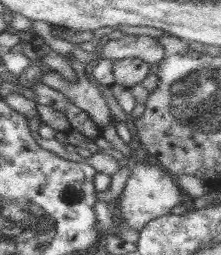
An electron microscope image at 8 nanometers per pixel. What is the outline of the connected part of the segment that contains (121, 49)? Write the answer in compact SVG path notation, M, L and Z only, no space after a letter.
M125 35L120 40L109 40L103 47L104 60L140 58L151 67L164 58L165 50L150 36Z

